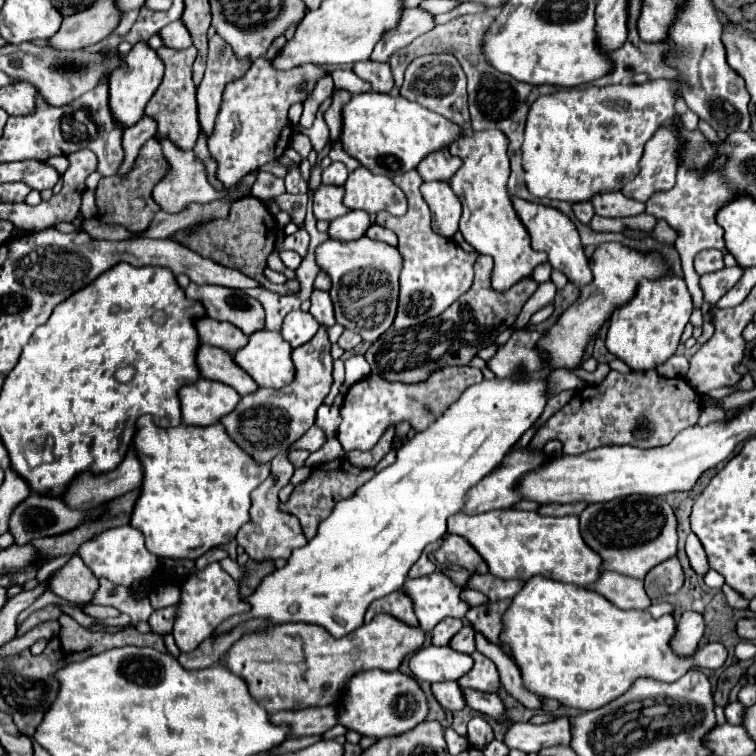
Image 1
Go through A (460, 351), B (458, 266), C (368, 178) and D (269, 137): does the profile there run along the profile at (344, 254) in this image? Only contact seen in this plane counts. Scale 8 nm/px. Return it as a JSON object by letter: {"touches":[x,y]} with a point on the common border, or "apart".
{"A":{"touches":[381,335]},"B":{"touches":[398,284]},"C":"apart","D":"apart"}

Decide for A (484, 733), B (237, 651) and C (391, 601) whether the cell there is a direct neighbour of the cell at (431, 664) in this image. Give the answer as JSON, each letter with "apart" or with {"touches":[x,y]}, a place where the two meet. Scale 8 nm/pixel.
{"A":"apart","B":{"touches":[415,651]},"C":"apart"}

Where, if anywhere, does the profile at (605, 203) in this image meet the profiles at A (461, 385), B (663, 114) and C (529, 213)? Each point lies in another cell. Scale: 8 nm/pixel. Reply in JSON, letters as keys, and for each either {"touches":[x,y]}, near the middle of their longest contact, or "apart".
{"A":"apart","B":{"touches":[604,192]},"C":"apart"}

